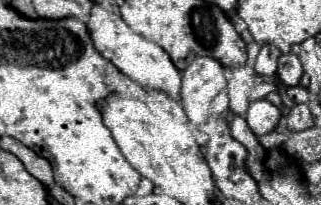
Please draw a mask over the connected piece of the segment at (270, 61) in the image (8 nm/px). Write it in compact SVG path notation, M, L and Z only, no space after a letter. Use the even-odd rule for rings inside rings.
M265 43L265 45L261 45L261 51L259 51L253 67L255 67L255 71L257 71L259 75L271 77L271 75L275 75L275 71L277 71L277 61L279 61L279 57L281 57L279 47L277 47L275 43Z

